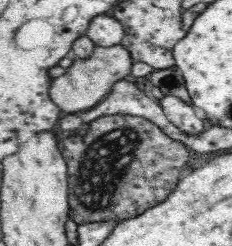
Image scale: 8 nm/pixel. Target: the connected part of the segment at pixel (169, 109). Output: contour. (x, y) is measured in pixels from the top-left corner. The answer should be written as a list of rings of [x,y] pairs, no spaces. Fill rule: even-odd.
[[[170,94],[164,96],[164,98],[160,100],[160,104],[162,104],[168,120],[170,120],[178,130],[182,130],[184,134],[196,136],[196,134],[202,134],[202,132],[204,132],[204,124],[202,124],[202,120],[196,116],[192,104],[186,104],[186,102],[182,102],[180,98],[170,96]]]

